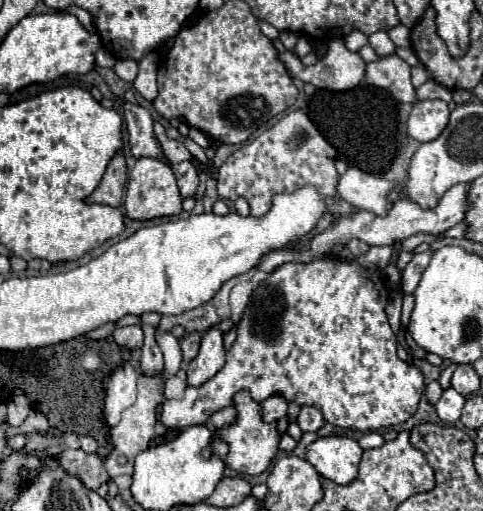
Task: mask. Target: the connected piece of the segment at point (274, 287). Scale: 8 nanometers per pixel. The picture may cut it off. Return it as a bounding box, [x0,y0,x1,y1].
[161,256,425,432]

